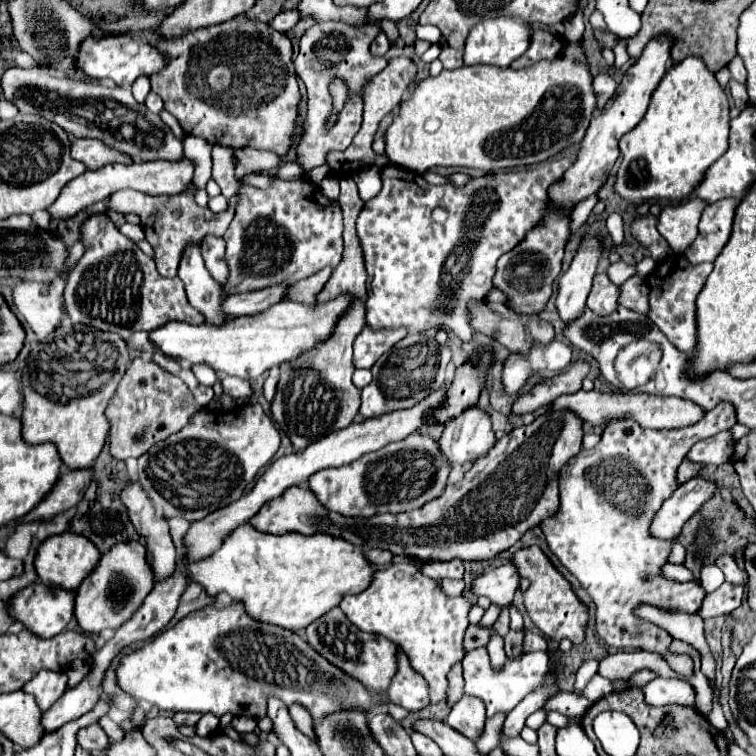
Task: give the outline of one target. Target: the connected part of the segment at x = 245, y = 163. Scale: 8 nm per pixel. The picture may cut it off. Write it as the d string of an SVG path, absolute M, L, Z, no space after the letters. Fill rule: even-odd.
M238 148L236 152L236 176L244 176L250 172L276 172L280 166L280 158L274 152L254 150L254 148Z

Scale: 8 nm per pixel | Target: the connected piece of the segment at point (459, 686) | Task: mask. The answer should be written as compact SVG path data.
M454 664L448 672L448 692L446 692L446 704L452 708L452 704L464 694L464 678L462 678L460 664Z

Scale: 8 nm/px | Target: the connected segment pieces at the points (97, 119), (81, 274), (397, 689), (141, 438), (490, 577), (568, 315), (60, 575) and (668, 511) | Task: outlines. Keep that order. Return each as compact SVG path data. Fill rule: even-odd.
M10 66L2 74L2 92L6 100L18 104L22 114L38 114L64 128L72 138L90 136L144 162L182 158L182 142L160 120L160 116L152 114L144 104L138 104L132 94L120 86L54 78L38 68L26 70Z
M94 214L80 226L82 242L84 242L84 256L76 264L76 268L70 272L66 280L66 290L64 290L64 302L68 316L72 324L82 324L82 326L92 326L104 332L114 332L122 336L124 340L130 338L134 332L144 330L156 330L164 326L170 320L184 320L190 324L202 324L202 316L194 312L186 300L184 294L184 284L180 278L164 278L158 274L156 264L152 258L148 258L132 240L128 240L120 230L110 222L108 214Z
M398 650L398 674L392 680L392 686L386 694L386 698L402 708L424 708L430 704L428 696L428 682L410 668L406 654Z
M136 358L128 364L116 394L106 408L106 418L110 422L110 454L118 460L126 460L130 456L138 458L158 440L182 430L194 412L198 412L194 396L190 396L190 390L180 378L168 374L154 362L142 362Z
M512 562L492 568L484 574L478 574L470 582L470 590L476 596L490 598L492 604L496 604L500 610L508 608L512 604L512 596L520 584L520 576L516 574L516 568Z
M588 236L582 242L578 254L574 256L570 270L558 282L556 308L564 324L574 322L586 310L586 298L590 294L592 278L596 274L600 250L602 250L602 240L598 236Z
M64 532L64 534L46 538L38 546L34 568L36 568L38 580L48 588L62 588L62 590L76 592L78 584L88 576L90 570L94 570L94 564L98 562L98 558L100 558L100 552L98 548L94 548L94 544L90 544L90 540L82 536L74 536L74 532Z
M698 476L682 484L656 512L650 524L650 536L658 540L678 540L684 522L692 514L696 514L714 492L714 482L708 482Z

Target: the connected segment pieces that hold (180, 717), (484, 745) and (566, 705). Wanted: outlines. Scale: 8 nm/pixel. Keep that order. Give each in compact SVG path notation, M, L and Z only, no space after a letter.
M178 712L178 714L174 714L174 722L176 722L176 724L196 726L198 720L200 720L200 714L198 714L198 712Z
M494 716L494 718L486 720L486 728L480 734L482 738L476 740L476 750L480 754L488 754L490 750L494 750L498 746L498 728L504 724L504 718L506 716Z
M562 692L562 696L556 696L554 700L550 700L550 704L546 704L546 710L556 710L566 716L584 716L590 706L592 702L588 698Z

